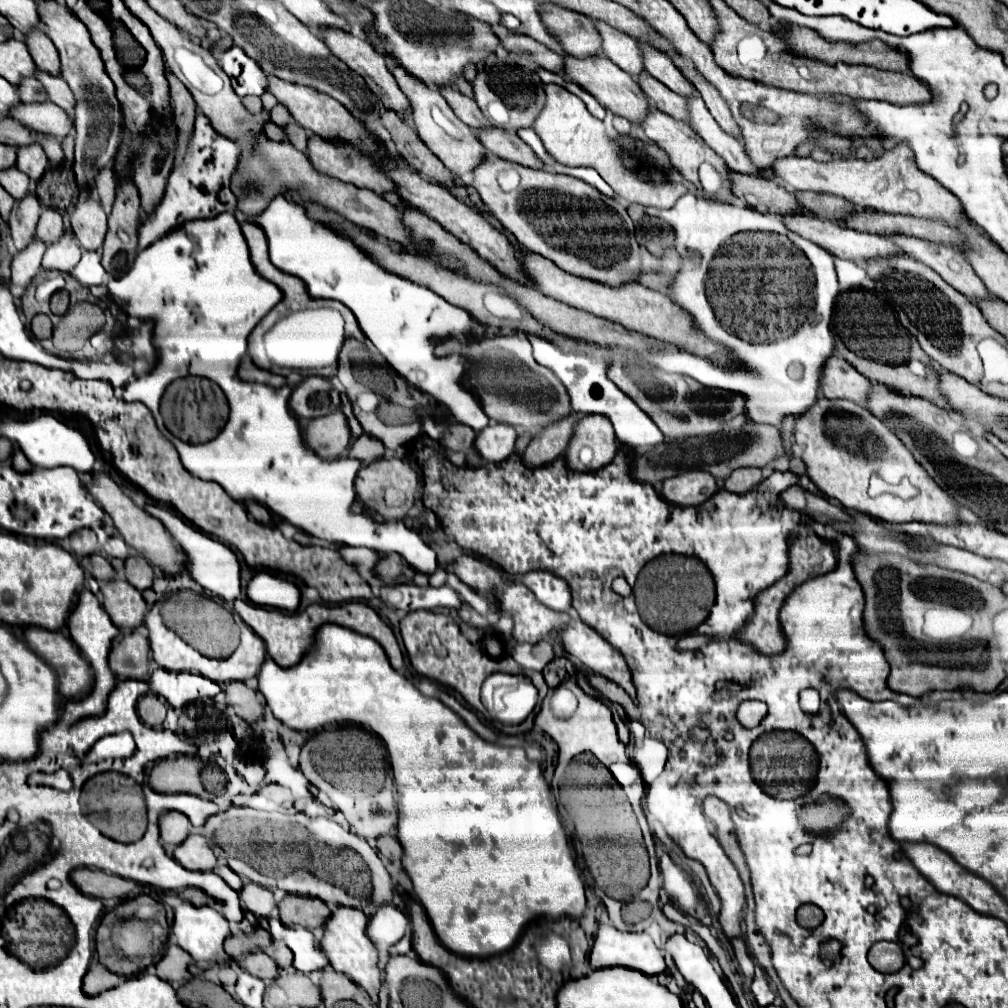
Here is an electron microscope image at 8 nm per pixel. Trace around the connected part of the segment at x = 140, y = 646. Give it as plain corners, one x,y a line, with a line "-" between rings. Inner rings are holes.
130,632
122,636
110,652
110,668
120,680
148,680
150,678
150,644
144,634

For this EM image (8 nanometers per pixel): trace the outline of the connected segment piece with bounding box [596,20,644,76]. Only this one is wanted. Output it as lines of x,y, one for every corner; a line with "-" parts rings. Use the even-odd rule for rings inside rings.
600,20
596,22
596,30
604,38
604,54
616,66
620,66
624,72
628,72
632,76
638,76
644,72
642,50
634,38
630,38
628,34
624,34

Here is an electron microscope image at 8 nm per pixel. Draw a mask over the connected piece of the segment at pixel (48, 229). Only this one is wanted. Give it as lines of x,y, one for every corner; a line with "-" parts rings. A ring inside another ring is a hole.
42,208
36,236
40,236
40,240
42,240
46,246
50,246
50,244
54,244
62,234
64,234
62,216
60,216
58,212
48,212
48,208

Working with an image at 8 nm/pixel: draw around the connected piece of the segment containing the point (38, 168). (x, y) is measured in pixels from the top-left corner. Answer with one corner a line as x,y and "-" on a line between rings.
34,144
32,148
18,148
18,162
16,162
16,166
18,166
18,170
28,174
36,182
50,168
48,158
46,158
44,150
38,144

